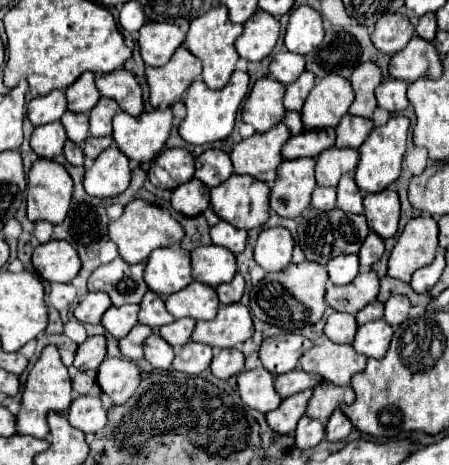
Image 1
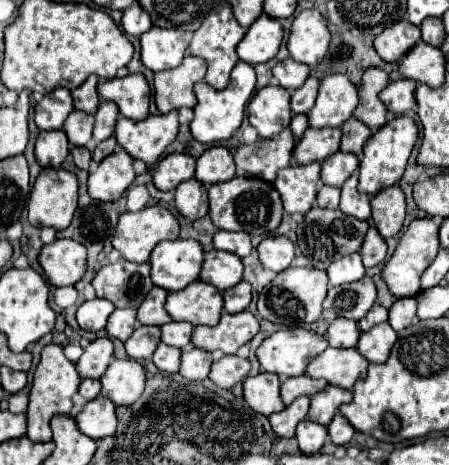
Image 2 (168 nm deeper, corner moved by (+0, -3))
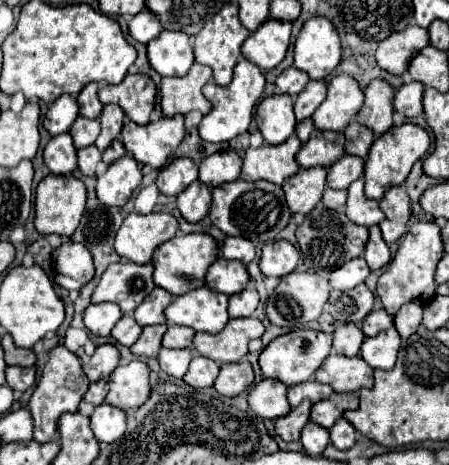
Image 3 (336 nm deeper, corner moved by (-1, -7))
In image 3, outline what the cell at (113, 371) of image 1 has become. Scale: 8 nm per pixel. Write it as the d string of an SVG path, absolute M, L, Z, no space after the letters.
M133 360L129 364L119 364L109 376L109 396L107 404L117 406L121 410L139 408L151 396L151 380L149 366L141 360Z

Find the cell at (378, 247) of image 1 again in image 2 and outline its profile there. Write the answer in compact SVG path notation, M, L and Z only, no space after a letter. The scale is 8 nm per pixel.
M370 226L370 230L368 230L360 254L362 254L362 260L364 260L366 268L372 268L372 266L384 262L384 258L386 258L386 242L384 242L384 238L380 236L380 232L374 226Z

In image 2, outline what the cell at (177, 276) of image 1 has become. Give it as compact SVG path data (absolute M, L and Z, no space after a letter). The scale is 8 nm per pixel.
M196 240L160 242L150 254L154 286L176 292L194 282L202 266L202 246Z

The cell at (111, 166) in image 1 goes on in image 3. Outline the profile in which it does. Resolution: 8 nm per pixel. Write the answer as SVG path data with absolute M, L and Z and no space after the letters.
M127 154L97 178L97 198L105 206L123 206L141 184L141 178L143 174L137 160Z

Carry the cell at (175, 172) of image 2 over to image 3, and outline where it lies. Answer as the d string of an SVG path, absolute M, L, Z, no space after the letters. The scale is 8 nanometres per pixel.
M175 158L171 164L159 170L157 186L165 196L177 196L199 176L199 168L189 158Z

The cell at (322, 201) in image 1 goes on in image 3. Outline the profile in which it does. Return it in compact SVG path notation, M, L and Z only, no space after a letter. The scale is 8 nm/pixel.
M327 188L323 192L323 204L325 204L325 208L341 210L345 206L345 200L347 200L347 192L345 190L331 190L331 188Z

